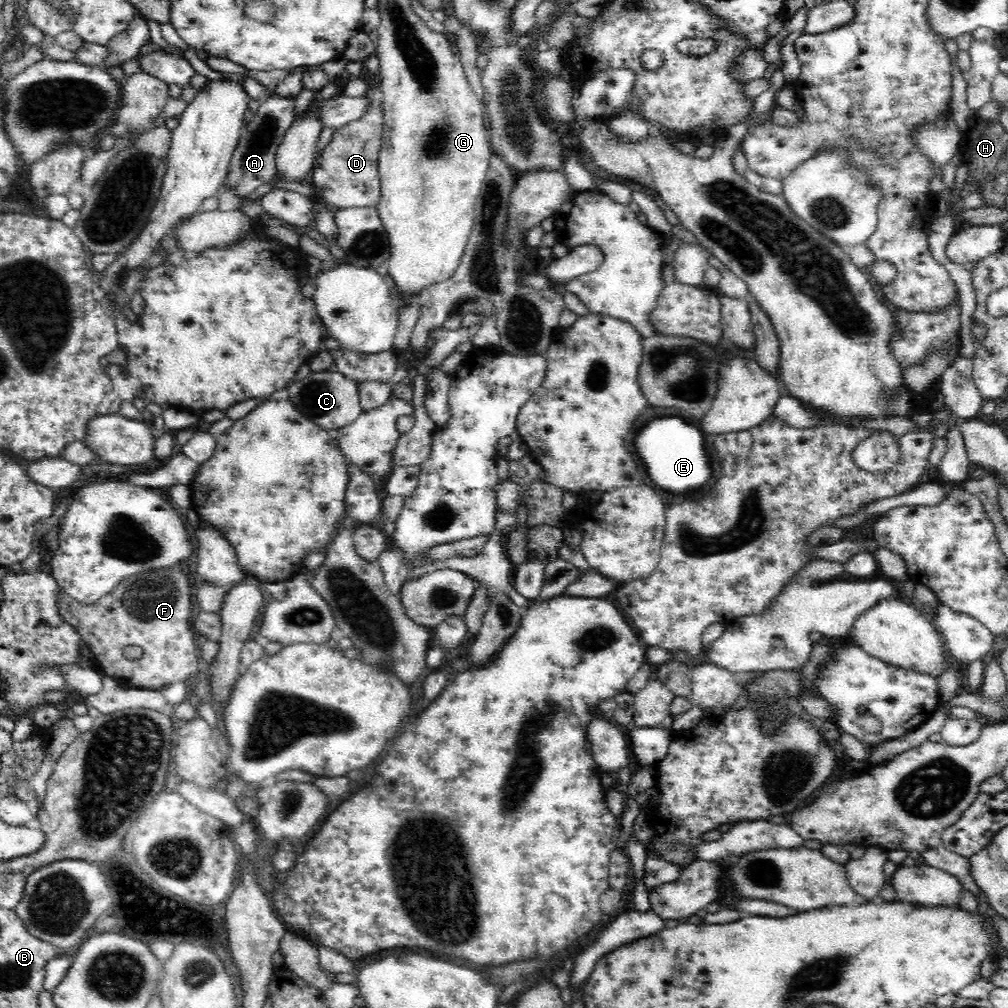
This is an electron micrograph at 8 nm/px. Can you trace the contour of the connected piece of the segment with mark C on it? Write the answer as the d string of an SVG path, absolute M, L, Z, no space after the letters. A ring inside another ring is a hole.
M340 371L312 372L310 376L290 382L286 397L311 422L334 433L335 430L352 424L361 416L363 410L359 397L358 383L344 376Z

